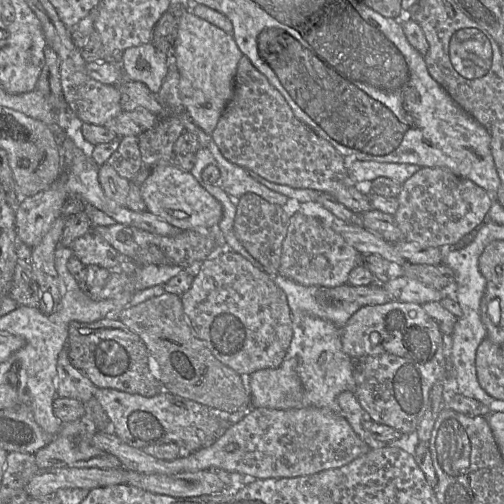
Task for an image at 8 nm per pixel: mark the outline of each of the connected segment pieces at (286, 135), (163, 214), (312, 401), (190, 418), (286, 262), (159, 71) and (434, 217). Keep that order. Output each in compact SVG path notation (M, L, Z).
M246 56L240 65L234 98L224 112L212 138L226 159L271 182L328 193L355 213L373 209L370 195L357 191L349 178L344 157L328 141L317 135L294 115L284 97L265 80L254 61Z
M173 162L159 163L151 168L141 185L141 196L147 211L181 230L210 229L222 219L223 208L188 171Z
M305 316L300 327L305 340L303 350L298 358L298 373L303 387L303 407L322 407L335 413L341 413L337 397L344 391L355 392L353 363L343 351L341 329L331 321L319 317Z
M96 388L95 396L113 425L113 433L134 448L174 442L191 454L211 446L228 428L215 409L168 392L153 397L130 394L115 389Z
M296 212L282 243L278 274L305 286L337 287L347 283L350 272L362 260L363 255L325 221Z
M149 42L124 50L122 69L126 77L142 82L157 94L167 73L169 59L170 56L161 53Z
M422 167L402 185L399 206L393 215L406 241L425 246L451 247L487 219L494 199L469 179L442 167Z

